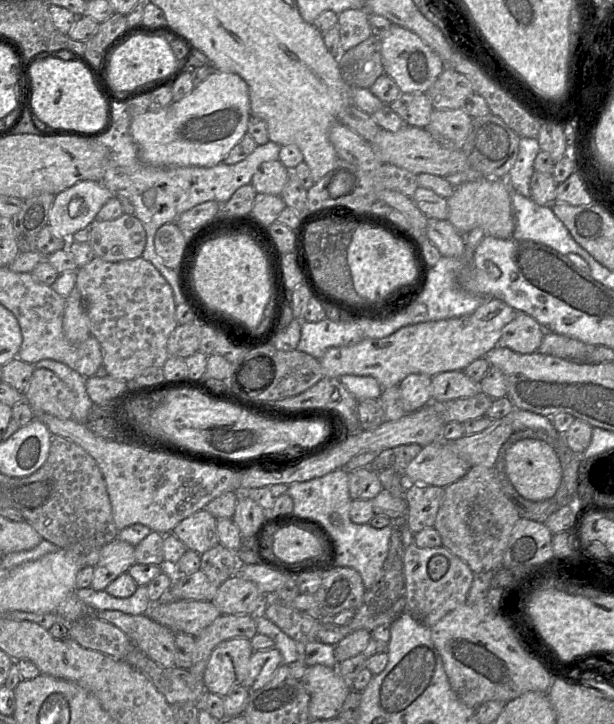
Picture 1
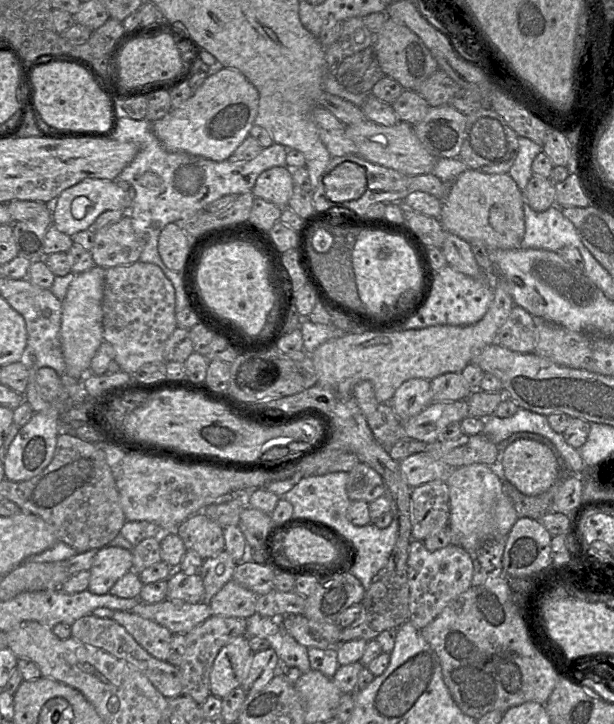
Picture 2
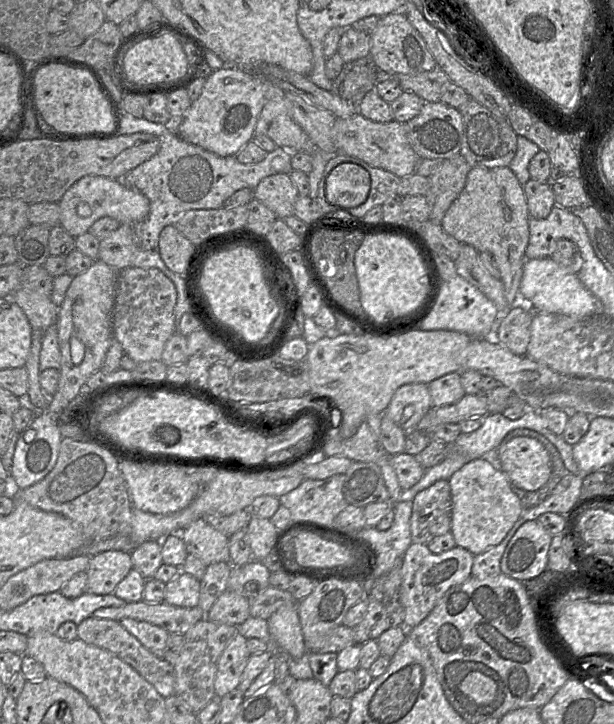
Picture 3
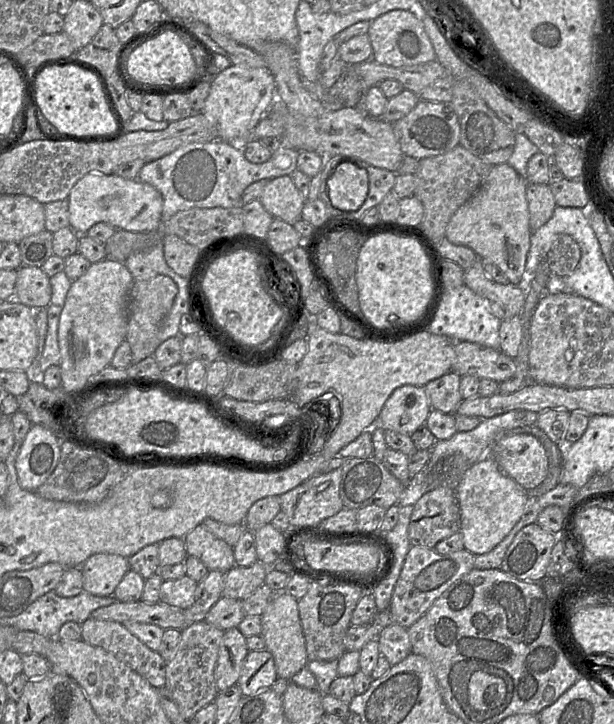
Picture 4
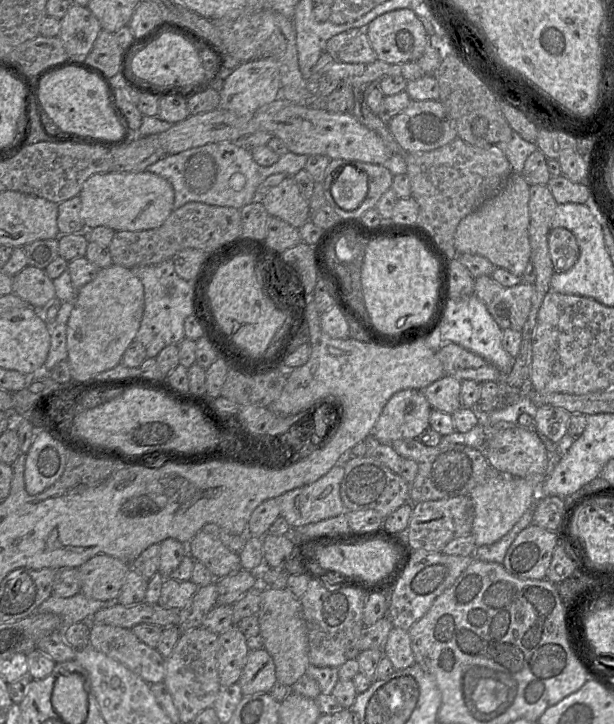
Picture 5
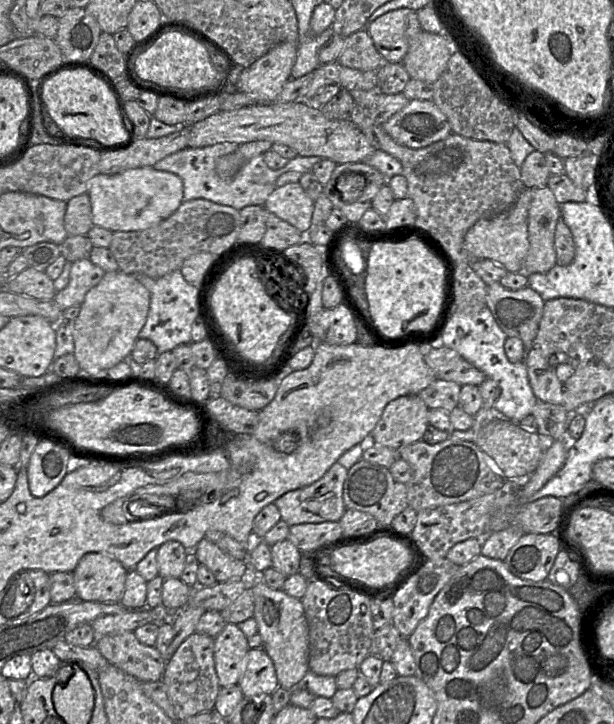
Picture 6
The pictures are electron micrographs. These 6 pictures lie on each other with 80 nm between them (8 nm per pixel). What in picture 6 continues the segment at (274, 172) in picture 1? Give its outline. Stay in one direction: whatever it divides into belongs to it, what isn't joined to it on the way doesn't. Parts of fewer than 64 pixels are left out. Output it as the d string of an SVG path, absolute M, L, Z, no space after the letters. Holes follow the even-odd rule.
M299 183L276 187L263 207L304 235L312 227L314 201L309 198Z

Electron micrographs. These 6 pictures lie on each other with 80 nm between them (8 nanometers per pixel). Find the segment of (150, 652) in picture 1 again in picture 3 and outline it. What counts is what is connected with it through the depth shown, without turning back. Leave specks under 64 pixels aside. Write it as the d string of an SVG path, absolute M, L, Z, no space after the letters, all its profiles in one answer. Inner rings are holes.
M123 618L119 622L144 647L157 657L163 658L169 636L168 631L146 621L139 621L132 618Z

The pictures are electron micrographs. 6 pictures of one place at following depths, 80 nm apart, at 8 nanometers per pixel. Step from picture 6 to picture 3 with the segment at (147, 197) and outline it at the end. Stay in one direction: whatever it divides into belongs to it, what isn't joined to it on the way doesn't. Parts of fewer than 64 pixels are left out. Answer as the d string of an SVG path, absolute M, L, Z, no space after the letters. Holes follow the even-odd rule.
M87 175L76 181L58 202L60 224L74 238L85 234L95 221L111 217L120 224L136 224L144 220L150 211L149 199L132 187L119 184L116 179Z

